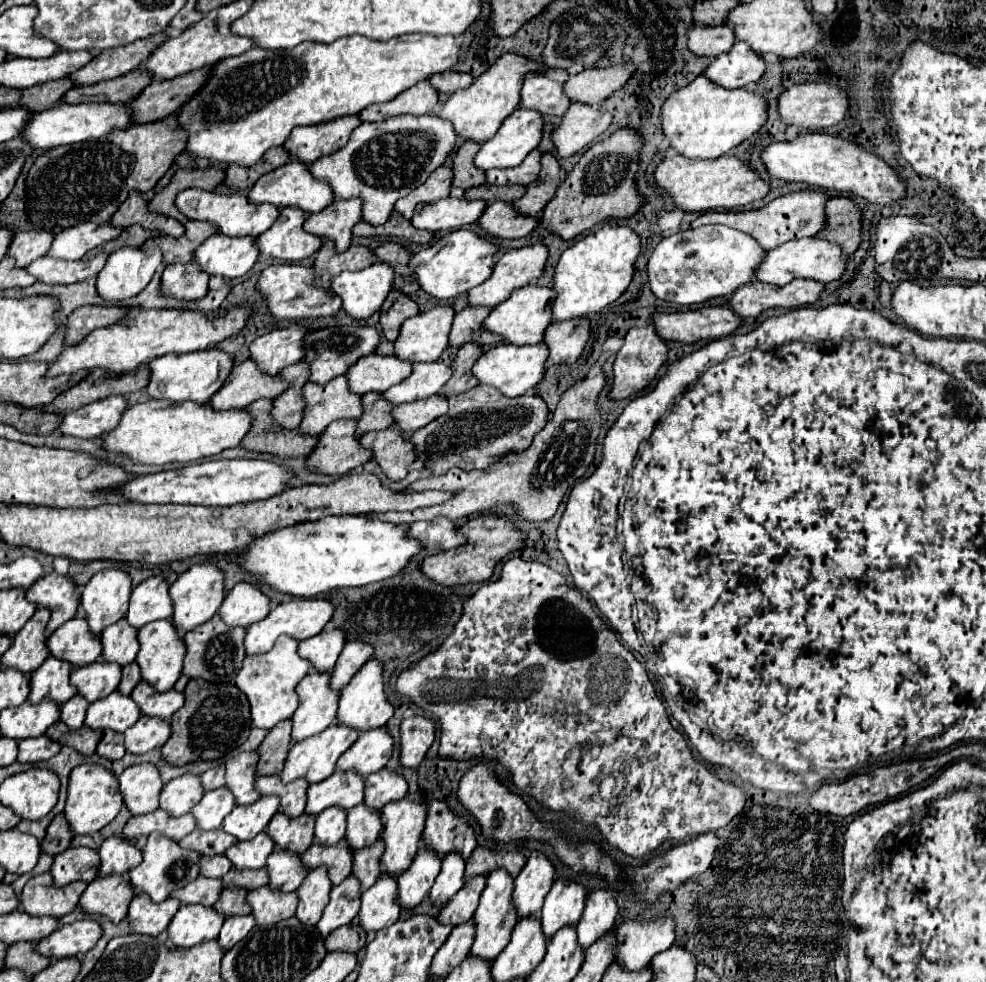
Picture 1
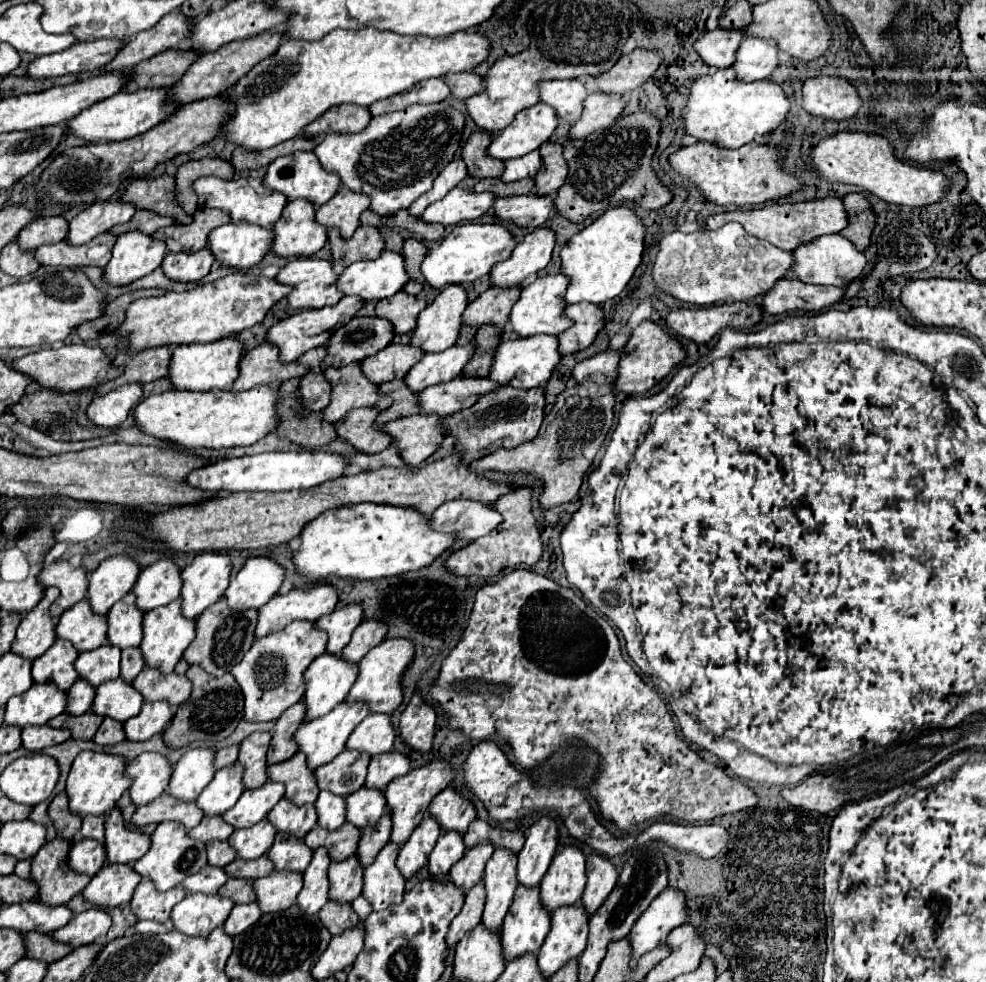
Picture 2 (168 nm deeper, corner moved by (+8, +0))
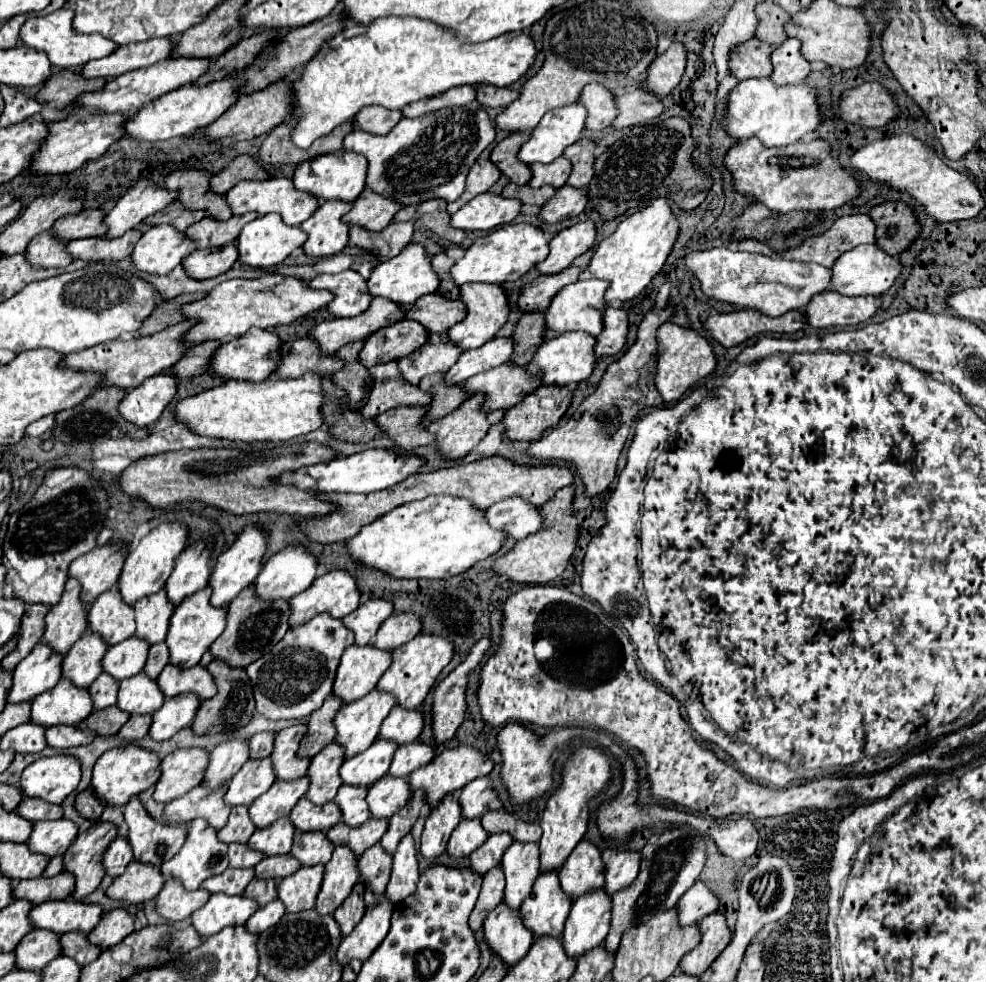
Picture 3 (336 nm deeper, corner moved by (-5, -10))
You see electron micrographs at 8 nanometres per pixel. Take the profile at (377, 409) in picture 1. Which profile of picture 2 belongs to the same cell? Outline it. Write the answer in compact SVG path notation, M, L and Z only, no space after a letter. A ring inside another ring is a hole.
M392 380L392 382L386 382L386 384L380 384L378 386L382 394L390 396L392 398L392 406L382 410L376 418L376 424L384 426L386 422L390 420L396 420L396 418L404 418L404 416L414 416L418 414L418 404L416 404L416 394L410 392L406 388L406 384L402 380Z

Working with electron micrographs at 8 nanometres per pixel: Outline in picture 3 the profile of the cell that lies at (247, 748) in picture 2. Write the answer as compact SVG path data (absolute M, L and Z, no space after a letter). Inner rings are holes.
M295 724L277 734L271 760L273 760L279 780L293 780L293 778L301 778L307 774L311 758L297 756L299 742L305 732L307 732L307 724Z

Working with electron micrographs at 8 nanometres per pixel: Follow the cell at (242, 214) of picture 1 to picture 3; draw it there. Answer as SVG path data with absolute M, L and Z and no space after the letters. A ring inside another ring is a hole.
M269 178L269 180L243 180L235 188L227 192L227 202L233 210L233 214L245 214L245 212L257 212L259 216L265 216L269 212L277 212L283 216L283 220L289 226L305 222L313 210L317 210L319 202L311 198L311 194L303 194L301 190L295 190L295 184L291 178Z

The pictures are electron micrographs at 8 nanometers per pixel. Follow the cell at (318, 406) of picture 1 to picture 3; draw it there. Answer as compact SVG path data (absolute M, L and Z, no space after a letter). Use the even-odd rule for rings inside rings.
M385 362L369 370L373 378L373 388L369 392L367 404L361 408L361 414L365 418L375 418L385 410L397 406L427 406L431 402L431 394L419 390L403 376L399 376L397 362Z

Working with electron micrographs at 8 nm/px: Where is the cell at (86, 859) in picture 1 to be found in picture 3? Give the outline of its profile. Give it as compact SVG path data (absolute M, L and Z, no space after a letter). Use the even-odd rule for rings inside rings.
M115 838L115 842L109 846L105 858L103 858L103 866L105 866L105 872L113 878L121 876L127 868L127 864L133 860L133 854L131 854L131 846L127 842L127 838Z

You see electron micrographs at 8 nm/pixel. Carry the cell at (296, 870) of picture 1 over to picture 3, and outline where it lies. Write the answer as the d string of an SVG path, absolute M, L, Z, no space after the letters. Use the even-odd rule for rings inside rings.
M295 832L295 842L291 848L291 854L303 864L303 866L317 866L327 864L333 854L331 842L327 842L325 832Z

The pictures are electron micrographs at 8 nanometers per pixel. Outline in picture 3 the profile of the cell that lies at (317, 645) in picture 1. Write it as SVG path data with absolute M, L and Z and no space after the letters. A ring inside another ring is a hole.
M369 598L357 610L353 610L353 614L347 614L347 618L343 618L343 622L349 630L353 630L355 644L365 646L365 644L373 642L379 626L391 614L393 614L391 602L387 602L385 598Z

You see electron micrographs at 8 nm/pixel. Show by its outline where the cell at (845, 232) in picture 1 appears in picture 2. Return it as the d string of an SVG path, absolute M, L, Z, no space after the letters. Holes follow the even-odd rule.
M846 194L842 202L848 212L848 226L840 234L846 236L858 250L864 250L870 244L870 232L874 228L870 200L864 194Z

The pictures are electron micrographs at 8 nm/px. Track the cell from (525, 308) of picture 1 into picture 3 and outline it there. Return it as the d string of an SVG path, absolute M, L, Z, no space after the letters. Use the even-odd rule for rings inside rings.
M589 278L589 280L577 280L575 284L565 286L553 300L551 306L545 312L547 318L547 330L553 332L589 332L593 336L599 336L603 332L603 310L607 308L607 302L603 298L607 290L607 282L599 280L599 278Z

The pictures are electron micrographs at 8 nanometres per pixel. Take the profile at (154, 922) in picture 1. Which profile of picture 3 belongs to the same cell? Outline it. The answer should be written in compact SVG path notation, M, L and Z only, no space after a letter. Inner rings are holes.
M169 878L163 886L163 890L157 894L157 912L173 922L187 920L197 908L201 908L211 894L207 890L183 890L183 884L179 878Z

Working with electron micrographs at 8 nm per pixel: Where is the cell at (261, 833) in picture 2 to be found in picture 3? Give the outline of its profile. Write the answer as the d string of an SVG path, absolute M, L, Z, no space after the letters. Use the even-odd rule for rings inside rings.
M283 816L267 828L257 828L249 838L247 846L253 850L261 850L267 856L289 854L293 844L293 834L295 834L293 822L289 820L289 816Z

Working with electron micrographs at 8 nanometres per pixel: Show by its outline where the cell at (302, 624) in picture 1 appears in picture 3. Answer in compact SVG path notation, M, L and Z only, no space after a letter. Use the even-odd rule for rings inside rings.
M333 570L319 576L303 594L291 598L291 626L299 626L315 618L315 614L329 612L333 618L345 618L359 606L359 588L351 574Z

